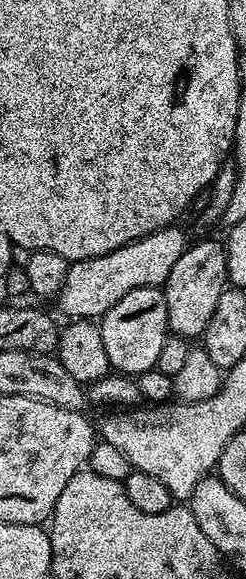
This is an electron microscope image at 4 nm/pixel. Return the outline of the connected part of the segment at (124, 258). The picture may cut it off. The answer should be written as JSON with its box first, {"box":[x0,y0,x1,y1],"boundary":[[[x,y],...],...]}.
{"box":[58,225,190,320],"boundary":[[[180,225],[163,227],[141,239],[130,241],[124,247],[114,249],[110,253],[102,253],[102,257],[93,259],[77,259],[69,262],[66,281],[62,285],[58,296],[60,311],[64,317],[72,319],[99,320],[126,293],[134,293],[134,289],[143,287],[163,288],[165,281],[170,277],[170,269],[178,257],[190,245],[190,238]]]}

